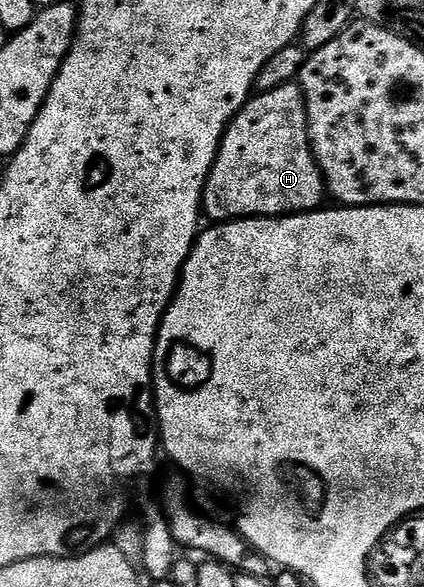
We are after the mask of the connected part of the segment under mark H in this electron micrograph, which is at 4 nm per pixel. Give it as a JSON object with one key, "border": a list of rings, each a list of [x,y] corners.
{"border":[[[299,84],[283,85],[274,91],[257,92],[228,125],[220,150],[204,188],[202,213],[209,222],[240,221],[243,217],[287,217],[319,210],[326,201],[324,177],[312,154],[308,137],[308,108]]]}

